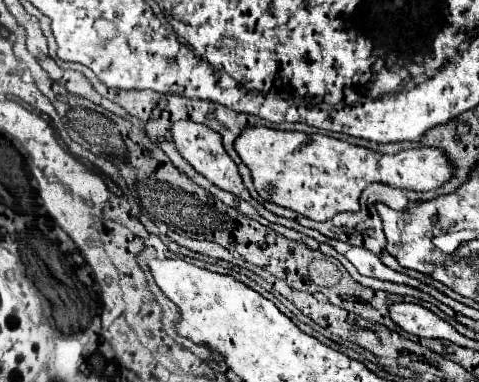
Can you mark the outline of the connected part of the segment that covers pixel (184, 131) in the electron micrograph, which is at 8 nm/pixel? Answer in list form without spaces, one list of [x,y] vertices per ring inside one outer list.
[[[177,121],[177,123],[173,123],[173,143],[177,145],[179,153],[181,153],[201,175],[205,175],[211,183],[215,183],[217,187],[221,187],[221,189],[225,189],[225,191],[231,191],[233,195],[237,195],[237,197],[241,197],[241,199],[245,199],[245,201],[249,201],[249,203],[253,203],[253,205],[257,203],[257,201],[249,195],[247,187],[243,185],[241,175],[239,175],[239,169],[237,169],[235,161],[233,161],[233,159],[227,155],[227,151],[223,149],[221,135],[219,135],[217,131],[209,129],[207,125],[195,123],[195,121]]]

